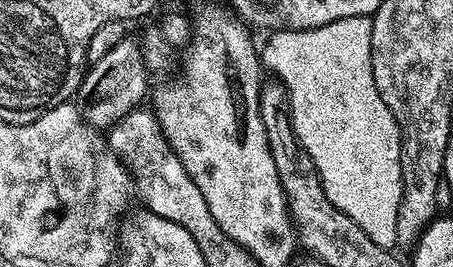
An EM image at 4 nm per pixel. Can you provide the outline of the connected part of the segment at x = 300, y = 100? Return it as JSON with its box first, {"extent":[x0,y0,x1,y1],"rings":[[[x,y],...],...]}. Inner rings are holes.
{"extent":[261,16,402,249],"rings":[[[370,16],[343,18],[331,23],[325,23],[324,26],[319,26],[316,29],[277,30],[267,37],[269,38],[267,46],[262,46],[261,61],[266,68],[268,65],[279,76],[276,77],[278,84],[287,88],[287,104],[291,106],[291,126],[295,132],[295,138],[303,146],[303,152],[313,159],[325,195],[329,195],[333,207],[345,211],[345,215],[349,215],[349,219],[353,219],[353,223],[357,223],[357,227],[361,227],[361,231],[365,231],[365,235],[369,235],[369,239],[373,239],[373,243],[377,243],[377,247],[391,249],[394,246],[393,243],[396,244],[400,240],[397,235],[397,209],[400,206],[402,193],[400,162],[402,135],[393,111],[389,111],[389,107],[385,105],[384,100],[378,95],[377,87],[374,86],[373,67],[370,65],[370,35],[373,30],[371,20]]]}

